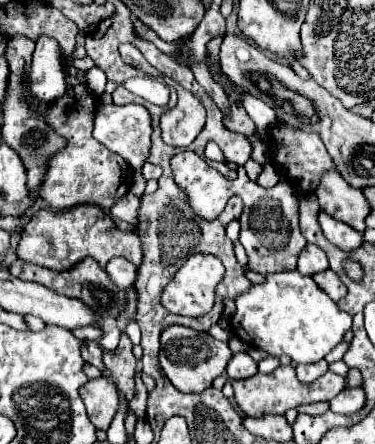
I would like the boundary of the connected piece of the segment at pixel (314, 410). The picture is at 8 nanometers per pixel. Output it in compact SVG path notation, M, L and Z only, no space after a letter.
M316 402L316 404L300 406L300 408L298 408L298 412L304 412L304 414L308 414L308 416L320 416L320 414L324 414L328 408L330 408L330 404L328 404L328 402Z

